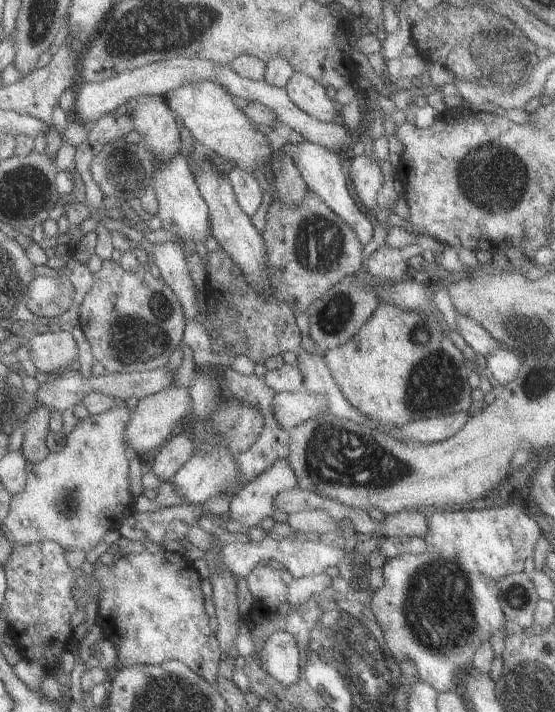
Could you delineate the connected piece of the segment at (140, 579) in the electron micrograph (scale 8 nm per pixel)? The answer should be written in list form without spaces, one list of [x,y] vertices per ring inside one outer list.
[[[145,549],[143,552],[140,552],[140,554],[127,553],[126,556],[120,557],[118,560],[114,559],[113,563],[110,563],[109,565],[99,562],[95,563],[94,570],[92,571],[90,577],[94,577],[94,580],[98,580],[99,584],[98,592],[95,594],[95,601],[97,603],[97,616],[95,624],[101,628],[103,638],[110,640],[110,642],[112,642],[112,644],[116,647],[120,667],[129,667],[130,665],[134,665],[136,663],[144,663],[145,665],[161,665],[166,661],[178,660],[179,662],[186,664],[192,672],[196,672],[198,676],[204,678],[206,682],[209,682],[210,684],[214,683],[220,666],[222,653],[215,632],[212,631],[210,629],[210,625],[208,625],[209,617],[204,609],[204,594],[202,594],[202,591],[200,590],[202,580],[201,576],[194,568],[193,562],[189,560],[187,556],[173,551],[167,551],[166,549],[156,554],[150,554],[150,552]]]

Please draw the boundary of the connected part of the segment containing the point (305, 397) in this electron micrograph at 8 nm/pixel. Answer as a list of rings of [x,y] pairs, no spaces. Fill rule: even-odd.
[[[305,390],[296,392],[279,392],[272,398],[272,413],[276,422],[284,430],[292,430],[294,426],[320,414],[328,413],[326,398],[318,394],[308,394]]]

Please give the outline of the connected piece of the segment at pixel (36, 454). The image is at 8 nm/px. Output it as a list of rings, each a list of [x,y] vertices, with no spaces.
[[[40,405],[26,416],[21,426],[24,439],[20,451],[27,462],[40,462],[50,453],[47,447],[50,415],[51,410]]]

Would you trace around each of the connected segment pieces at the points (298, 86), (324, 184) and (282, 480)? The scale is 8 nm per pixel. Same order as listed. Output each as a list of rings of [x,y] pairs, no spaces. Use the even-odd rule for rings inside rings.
[[[294,73],[285,86],[290,100],[302,112],[320,122],[332,122],[340,112],[335,100],[330,100],[326,89],[311,76]]]
[[[306,140],[296,144],[283,145],[279,150],[282,156],[290,156],[293,158],[298,172],[302,175],[304,182],[310,192],[315,192],[334,214],[337,214],[356,234],[358,240],[363,245],[368,244],[373,235],[373,225],[370,220],[356,206],[356,202],[348,192],[348,184],[346,184],[346,174],[340,162],[341,154],[324,148],[320,144],[311,143]]]
[[[276,460],[270,468],[266,468],[256,480],[248,482],[240,492],[233,495],[231,503],[229,504],[230,518],[240,522],[244,529],[252,528],[260,525],[260,522],[267,516],[273,513],[274,496],[278,492],[288,490],[288,488],[296,487],[296,474],[290,468],[287,460]]]

